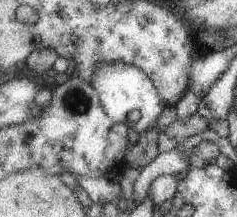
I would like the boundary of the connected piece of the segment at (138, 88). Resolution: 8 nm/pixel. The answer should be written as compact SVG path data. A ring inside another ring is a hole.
M104 60L97 67L92 83L98 89L107 113L115 121L127 124L140 134L157 127L158 120L162 118L168 105L164 102L163 96L152 77L144 69L131 64L118 63L117 61L112 63ZM134 110L142 112L142 118L135 123L130 121L130 114Z

